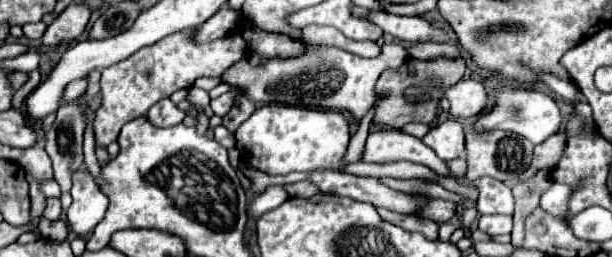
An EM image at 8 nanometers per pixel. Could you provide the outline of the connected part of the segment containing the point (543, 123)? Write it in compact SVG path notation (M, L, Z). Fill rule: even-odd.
M504 89L498 93L496 107L490 113L480 115L478 121L474 123L474 127L512 131L512 133L518 133L518 135L530 139L534 145L538 145L538 143L544 143L548 137L556 135L560 129L560 123L562 123L562 113L560 113L558 105L554 103L554 99L548 97L546 93L532 91L532 89Z

